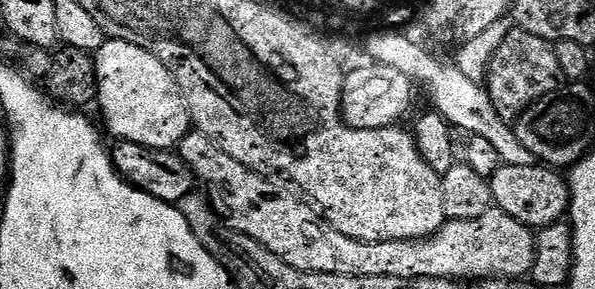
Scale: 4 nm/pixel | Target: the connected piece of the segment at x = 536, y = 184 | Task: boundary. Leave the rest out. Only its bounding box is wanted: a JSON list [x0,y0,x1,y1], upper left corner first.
[492,164,570,229]

